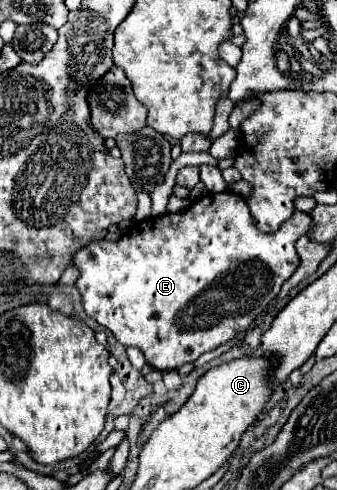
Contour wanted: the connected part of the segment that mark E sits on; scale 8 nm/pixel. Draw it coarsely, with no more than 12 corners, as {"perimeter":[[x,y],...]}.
{"perimeter":[[206,194],[74,252],[84,312],[156,370],[232,340],[310,216]]}

